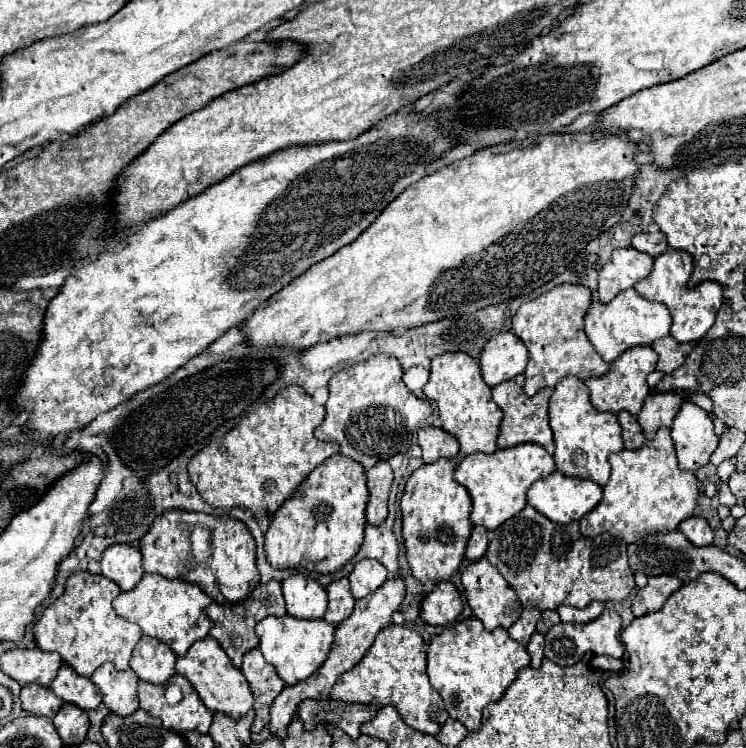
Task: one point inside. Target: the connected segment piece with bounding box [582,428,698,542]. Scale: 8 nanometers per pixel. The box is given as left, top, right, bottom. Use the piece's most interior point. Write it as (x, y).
(647, 492)

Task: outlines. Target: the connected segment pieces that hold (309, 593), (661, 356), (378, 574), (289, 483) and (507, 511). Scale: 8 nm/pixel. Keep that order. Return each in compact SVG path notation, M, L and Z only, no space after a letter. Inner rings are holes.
M292 574L282 580L282 594L286 600L286 612L294 618L322 618L326 612L324 588L306 574Z
M666 336L666 338L660 338L652 344L654 352L658 354L658 364L656 364L656 370L664 372L664 374L670 374L674 372L676 368L682 366L682 362L686 360L686 356L692 352L694 348L694 342L686 342L686 344L680 344L676 342L672 336Z
M360 560L360 562L356 562L352 574L348 576L352 596L356 600L368 596L370 592L374 592L376 588L380 588L384 584L386 574L388 574L386 568L382 564L378 564L378 560Z
M288 386L280 390L272 400L258 406L254 412L246 414L232 430L228 430L222 438L208 442L198 454L192 456L188 464L190 480L198 488L204 502L210 506L232 508L244 506L254 512L254 516L272 518L274 512L282 506L284 500L302 484L302 480L312 472L314 466L322 464L332 454L340 452L336 442L318 442L314 438L314 428L324 420L324 406L316 404L310 394L306 394L300 386Z
M518 444L514 448L496 450L494 454L470 454L456 466L456 482L460 482L470 498L472 498L472 514L470 520L478 526L484 526L488 530L498 528L508 518L516 516L526 506L526 492L528 488L550 476L556 470L554 458L538 444Z

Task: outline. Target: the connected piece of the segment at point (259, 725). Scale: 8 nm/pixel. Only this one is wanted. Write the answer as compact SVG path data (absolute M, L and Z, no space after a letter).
M252 648L248 656L244 656L244 664L240 670L244 672L246 680L250 680L252 692L256 696L256 702L254 702L256 720L254 720L252 732L260 732L270 722L270 714L268 714L270 704L274 702L274 698L282 692L286 684L278 676L278 672L274 672L274 666L264 660L258 648Z

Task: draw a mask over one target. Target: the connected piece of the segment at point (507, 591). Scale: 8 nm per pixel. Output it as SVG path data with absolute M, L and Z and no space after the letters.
M480 558L478 562L472 562L470 566L466 566L466 570L462 572L462 586L474 616L484 622L486 630L494 630L498 626L510 628L522 614L522 604L516 598L514 588L508 586L504 576L486 558Z

